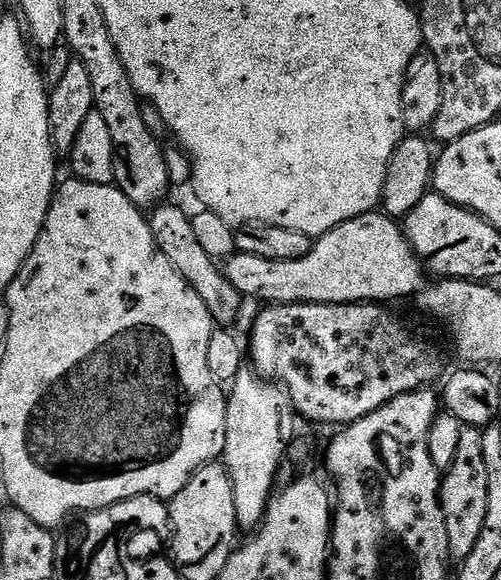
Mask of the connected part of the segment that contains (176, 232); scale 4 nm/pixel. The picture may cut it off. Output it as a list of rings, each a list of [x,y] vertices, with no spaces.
[[[159,203],[154,206],[149,214],[150,230],[156,239],[156,247],[164,251],[168,263],[180,271],[180,275],[200,295],[204,307],[208,307],[208,315],[212,315],[215,326],[230,327],[233,321],[242,313],[244,298],[242,294],[232,287],[230,280],[226,278],[223,266],[212,259],[212,255],[207,255],[204,247],[196,239],[196,230],[192,228],[190,222],[191,214],[185,213],[178,205],[171,203]]]

